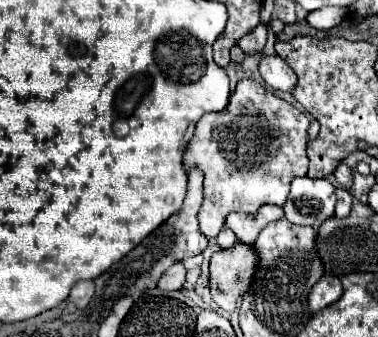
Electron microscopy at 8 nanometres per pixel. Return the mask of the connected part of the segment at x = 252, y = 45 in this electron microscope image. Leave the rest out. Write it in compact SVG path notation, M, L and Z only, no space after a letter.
M258 25L254 31L250 31L246 37L238 39L236 45L244 51L244 53L260 53L262 47L266 43L266 25Z

